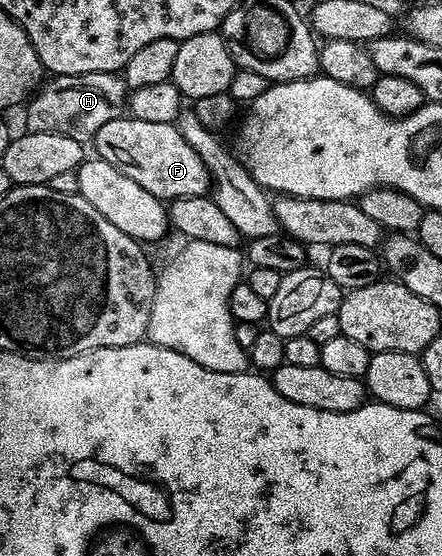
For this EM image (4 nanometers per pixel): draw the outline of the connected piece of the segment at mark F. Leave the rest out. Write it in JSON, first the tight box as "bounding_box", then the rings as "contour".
{"bounding_box":[92,116,211,200],"contour":[[[119,116],[108,120],[92,139],[93,153],[104,159],[112,168],[124,172],[128,180],[136,180],[140,188],[152,192],[152,196],[173,200],[184,196],[207,196],[211,193],[209,169],[184,140],[174,122],[151,124],[148,120],[136,120]]]}

